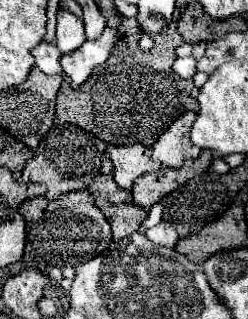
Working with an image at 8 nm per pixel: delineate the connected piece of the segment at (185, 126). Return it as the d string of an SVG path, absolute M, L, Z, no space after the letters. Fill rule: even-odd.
M184 112L180 114L168 128L158 136L158 140L152 144L152 158L162 162L170 168L180 168L184 160L200 156L200 148L194 148L190 142L190 126L194 124L198 112Z

